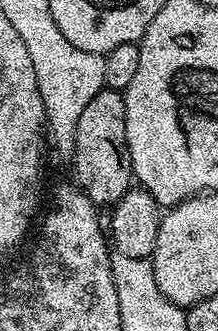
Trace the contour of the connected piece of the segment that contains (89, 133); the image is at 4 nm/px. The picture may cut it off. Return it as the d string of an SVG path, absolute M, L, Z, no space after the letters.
M103 87L92 102L80 114L80 122L76 122L74 131L74 176L77 187L88 197L95 206L113 206L116 201L129 192L132 187L132 173L130 171L130 151L128 150L128 138L126 137L126 98L123 93L113 92L108 87Z

